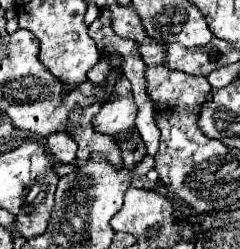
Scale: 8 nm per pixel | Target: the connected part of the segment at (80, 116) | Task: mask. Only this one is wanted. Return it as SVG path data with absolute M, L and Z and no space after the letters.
M101 100L93 102L91 106L77 106L69 112L69 120L67 120L67 134L77 142L77 158L85 160L89 158L93 152L99 152L106 156L106 158L115 167L122 166L121 153L117 143L94 130L91 124L91 116L95 116L101 108Z

